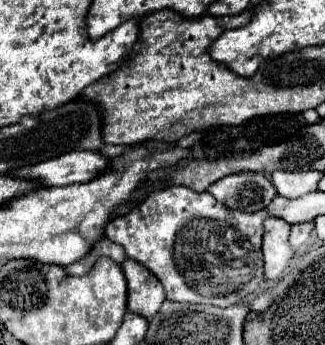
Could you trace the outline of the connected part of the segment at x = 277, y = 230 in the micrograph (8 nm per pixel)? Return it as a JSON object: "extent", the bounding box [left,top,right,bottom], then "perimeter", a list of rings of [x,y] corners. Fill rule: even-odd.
{"extent":[262,217,294,279],"perimeter":[[[270,217],[264,223],[262,253],[264,253],[264,277],[278,279],[286,269],[294,253],[288,247],[290,225],[284,219]]]}

